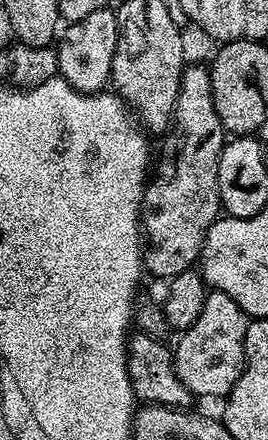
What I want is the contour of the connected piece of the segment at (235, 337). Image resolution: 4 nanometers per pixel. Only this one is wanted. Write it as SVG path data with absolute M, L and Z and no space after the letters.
M213 291L206 296L199 319L178 336L181 338L177 341L177 349L175 345L172 350L175 371L194 398L228 398L245 370L245 336L249 322L250 318L231 295Z

